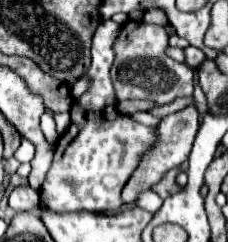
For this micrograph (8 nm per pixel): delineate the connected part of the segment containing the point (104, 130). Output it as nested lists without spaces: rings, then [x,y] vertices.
[[[104,20],[92,38],[92,64],[82,74],[90,80],[88,90],[74,98],[70,118],[70,128],[60,136],[54,152],[52,168],[42,184],[42,196],[54,212],[114,212],[122,206],[120,192],[132,172],[138,168],[140,158],[158,144],[158,128],[144,126],[132,118],[132,114],[122,114],[118,110],[116,92],[110,80],[110,66],[114,60],[112,42],[120,24]]]

